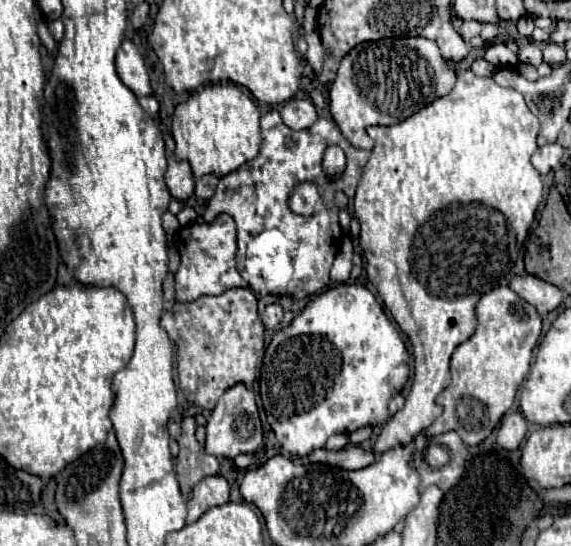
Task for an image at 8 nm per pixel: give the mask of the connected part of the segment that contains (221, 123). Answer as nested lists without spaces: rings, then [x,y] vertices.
[[[209,84],[187,102],[179,104],[171,120],[171,134],[177,144],[175,158],[187,160],[195,178],[207,174],[221,178],[233,172],[247,160],[253,160],[263,142],[259,108],[235,84]]]

